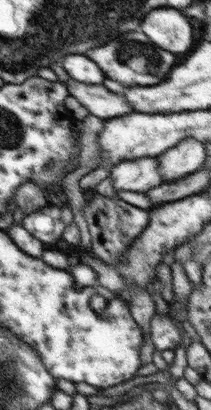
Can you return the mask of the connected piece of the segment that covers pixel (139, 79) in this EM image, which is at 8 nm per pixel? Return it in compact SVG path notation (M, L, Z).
M126 32L122 34L122 40L112 40L100 48L94 48L88 52L88 58L96 62L96 65L104 72L105 78L114 80L124 86L152 86L160 84L172 66L176 64L176 56L167 50L160 48L142 32Z

